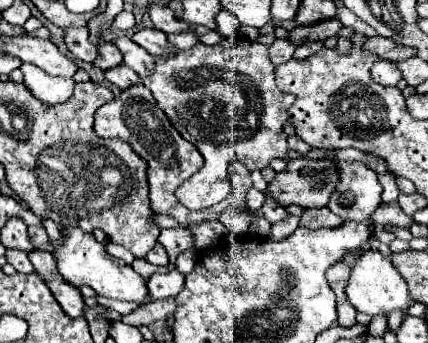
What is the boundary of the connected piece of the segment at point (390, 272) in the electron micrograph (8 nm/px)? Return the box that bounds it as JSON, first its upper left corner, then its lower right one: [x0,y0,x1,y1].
[347,249,411,317]

